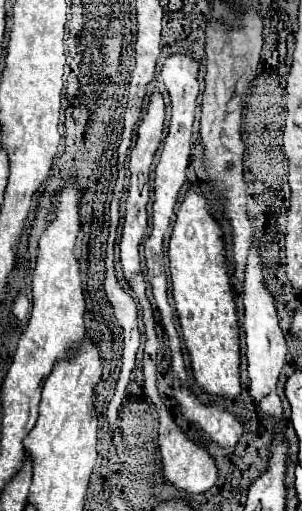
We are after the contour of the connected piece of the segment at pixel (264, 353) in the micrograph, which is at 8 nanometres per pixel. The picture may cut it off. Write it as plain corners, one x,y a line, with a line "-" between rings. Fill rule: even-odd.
253,247
249,251
249,263
247,263
247,271
245,271
245,295
243,295
243,303
245,303
245,319
243,319
243,329
245,329
245,357
247,357
247,373
249,373
249,395
255,401
255,407
267,417
267,421
271,423
279,423
283,417
283,407
281,407
281,399
275,393
275,385
281,373
281,367
285,365
285,337
279,329
279,321
277,321
277,309
273,303
273,297
269,295
267,287
263,285
261,279
261,257
259,257
259,249

